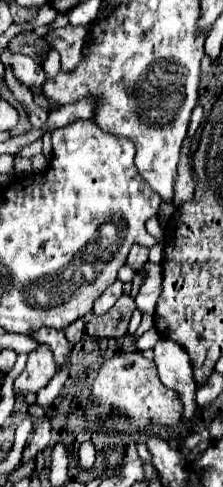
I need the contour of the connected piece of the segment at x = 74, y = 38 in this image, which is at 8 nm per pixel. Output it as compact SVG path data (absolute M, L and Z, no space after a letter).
M92 24L86 26L64 26L58 30L52 30L44 36L46 44L50 48L56 48L62 56L62 72L70 72L72 68L76 68L76 64L80 64L80 52L84 46L84 40L90 32Z

